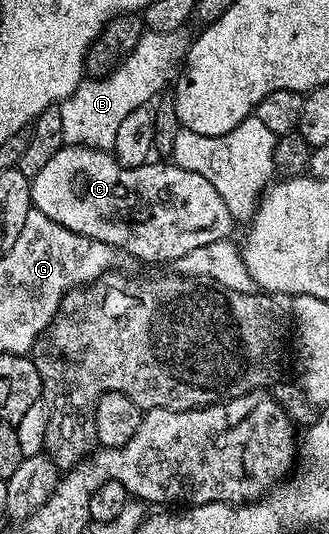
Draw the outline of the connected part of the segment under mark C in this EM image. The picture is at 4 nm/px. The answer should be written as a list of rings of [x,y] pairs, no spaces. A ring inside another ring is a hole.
[[[67,144],[36,176],[30,177],[31,203],[34,211],[53,218],[65,230],[73,230],[82,236],[105,242],[120,253],[128,252],[147,264],[163,264],[166,260],[177,262],[185,254],[197,250],[197,246],[209,246],[209,242],[226,240],[232,234],[236,217],[225,206],[221,194],[201,174],[179,168],[174,162],[148,162],[141,166],[121,166],[111,152],[99,148],[87,148],[84,144]]]

